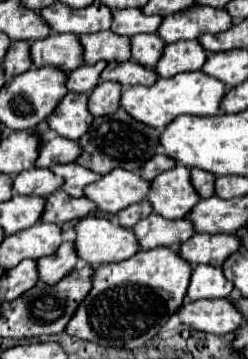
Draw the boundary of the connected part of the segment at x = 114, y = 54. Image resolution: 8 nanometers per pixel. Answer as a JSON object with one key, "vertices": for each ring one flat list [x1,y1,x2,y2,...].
{"vertices":[[110,30,96,32,96,34,82,34,78,36,78,40,82,46,84,64,94,64,98,60,106,60,106,62,130,60,128,38,122,38]]}

